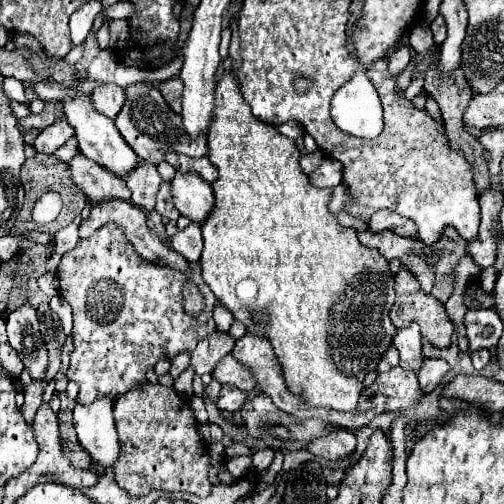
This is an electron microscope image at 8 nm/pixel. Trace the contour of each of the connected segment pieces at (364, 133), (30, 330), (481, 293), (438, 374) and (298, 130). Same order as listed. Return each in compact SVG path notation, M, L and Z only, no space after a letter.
M359 68L359 72L347 84L343 84L343 88L335 94L333 104L331 104L331 116L333 116L333 122L343 132L355 134L359 138L375 138L383 130L381 100L377 96L377 90L369 82L369 78L363 74L363 68Z
M25 302L7 316L9 344L19 352L25 368L35 380L41 380L47 368L47 348L39 332L39 314L31 302Z
M471 278L465 292L463 292L463 302L467 310L477 310L477 308L493 308L495 306L495 296L487 294L477 278Z
M425 360L423 368L417 372L421 390L423 392L433 390L441 382L441 378L445 376L447 370L449 370L449 364L445 360Z
M295 122L281 124L277 130L279 130L281 134L285 134L285 136L289 136L289 138L301 138L301 136L303 136L303 128L301 128L299 124L295 124Z

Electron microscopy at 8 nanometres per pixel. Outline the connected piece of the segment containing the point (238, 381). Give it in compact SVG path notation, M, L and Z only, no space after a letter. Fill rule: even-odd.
M227 354L217 364L217 368L213 370L213 376L221 384L233 384L245 392L251 392L257 388L255 376L251 376L251 368L243 368L243 364L239 364L239 360L235 360L231 354Z

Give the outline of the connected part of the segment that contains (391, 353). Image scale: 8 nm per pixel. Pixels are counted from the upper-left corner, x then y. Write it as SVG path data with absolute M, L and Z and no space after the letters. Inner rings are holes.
M391 346L379 360L379 366L377 366L377 372L387 372L387 368L395 368L399 364L399 352L395 346Z

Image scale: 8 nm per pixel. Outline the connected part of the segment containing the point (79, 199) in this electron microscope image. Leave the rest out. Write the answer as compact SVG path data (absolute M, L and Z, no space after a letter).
M37 154L33 160L27 160L25 164L23 164L23 168L21 168L21 183L25 189L25 201L24 205L18 213L17 219L13 228L10 230L10 234L14 236L20 236L24 234L27 229L28 230L36 230L36 225L31 225L29 229L28 221L31 220L30 210L35 204L35 201L38 198L41 198L45 192L57 192L57 194L61 194L61 198L63 198L63 208L59 213L58 217L51 223L47 224L40 228L40 231L52 231L54 233L58 232L63 227L69 225L73 222L73 219L76 215L81 214L83 208L85 208L85 204L87 204L87 196L83 196L83 192L79 192L79 188L75 188L75 182L71 182L71 172L69 172L69 162L63 162L63 160L59 160L59 158L55 158L55 156L45 156L45 154Z

